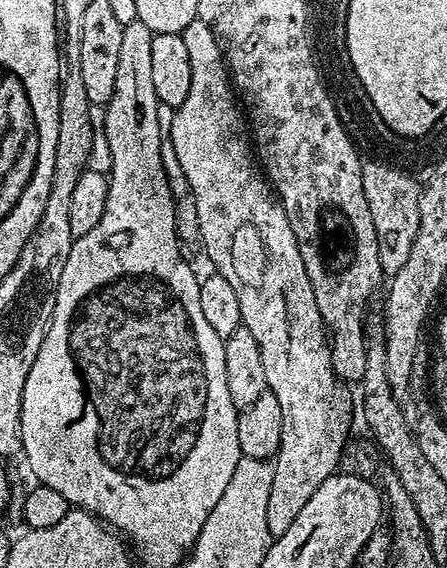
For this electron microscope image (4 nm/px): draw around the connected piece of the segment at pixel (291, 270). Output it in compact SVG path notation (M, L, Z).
M195 18L187 29L180 33L183 37L183 45L191 57L191 90L187 92L187 101L179 105L172 112L173 120L168 120L167 137L170 146L173 146L175 153L179 157L179 165L183 169L183 175L187 177L190 191L195 197L195 207L199 213L199 231L201 238L200 246L205 246L205 255L213 262L212 270L218 275L227 277L227 282L235 289L235 298L239 300L239 313L241 322L247 329L251 329L251 337L255 337L255 345L259 345L259 353L263 353L263 373L267 373L266 388L279 401L279 409L283 413L283 429L281 430L281 440L275 458L272 460L273 476L271 477L271 494L267 496L267 529L270 536L276 537L287 533L291 526L291 521L299 517L303 505L311 501L311 496L315 494L315 489L327 481L327 477L338 474L341 454L345 444L351 439L349 433L349 414L355 411L355 407L349 404L349 395L344 391L346 388L339 382L336 373L331 365L331 353L329 352L329 340L325 330L325 323L319 313L319 305L315 305L315 289L311 289L311 277L307 277L307 269L303 265L303 257L299 253L299 245L295 233L291 229L291 221L285 212L285 206L277 198L256 154L251 142L251 132L247 126L246 116L239 106L238 96L229 78L229 68L225 66L225 54L219 49L219 41L215 41L215 33L201 19Z

